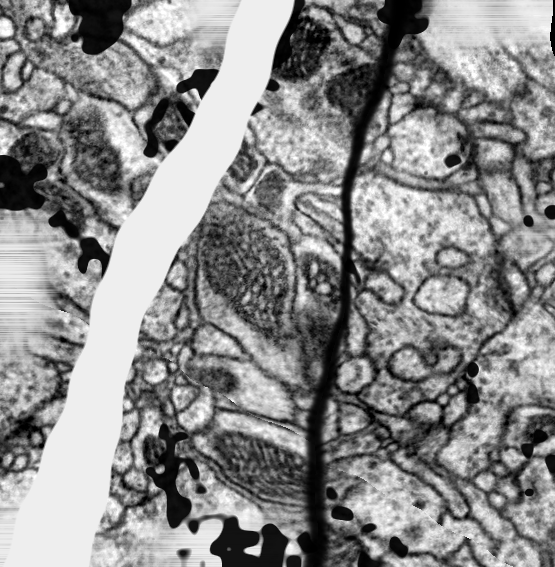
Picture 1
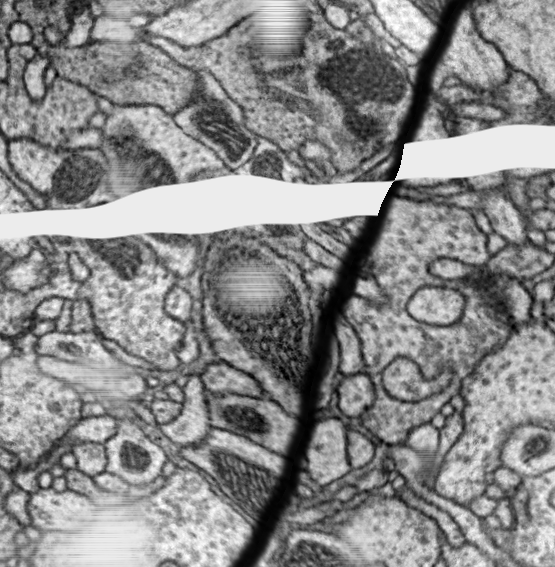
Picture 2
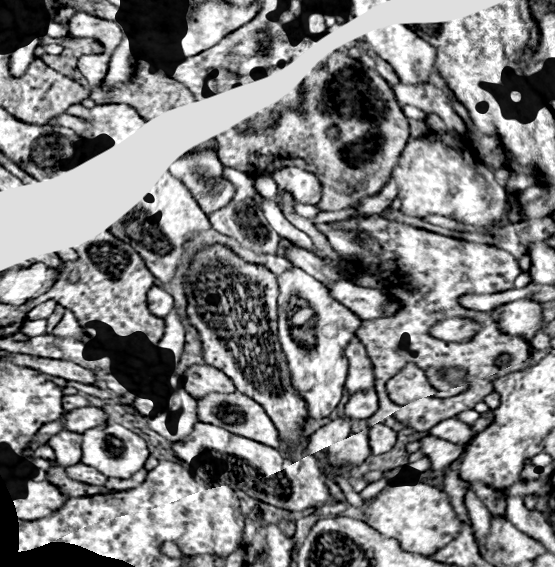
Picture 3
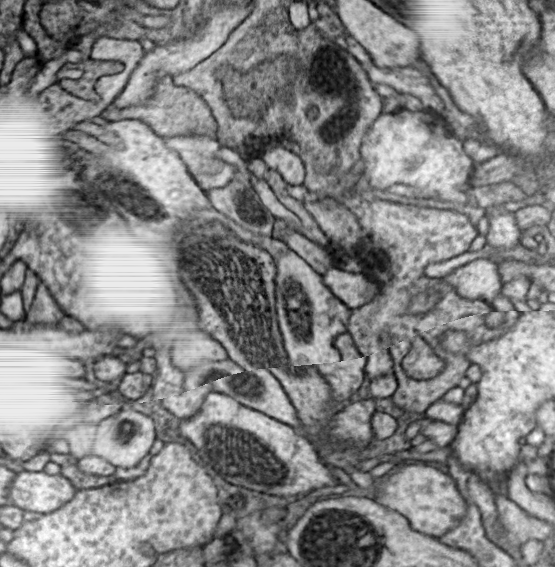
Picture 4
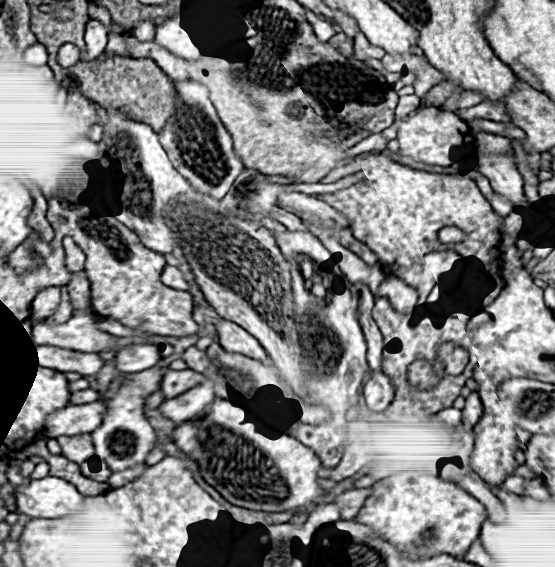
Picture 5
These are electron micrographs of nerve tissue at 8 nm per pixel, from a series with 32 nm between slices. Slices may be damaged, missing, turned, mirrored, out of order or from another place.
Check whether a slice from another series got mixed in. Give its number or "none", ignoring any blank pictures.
none

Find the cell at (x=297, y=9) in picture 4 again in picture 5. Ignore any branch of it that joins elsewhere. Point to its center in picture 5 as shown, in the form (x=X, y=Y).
(x=323, y=30)

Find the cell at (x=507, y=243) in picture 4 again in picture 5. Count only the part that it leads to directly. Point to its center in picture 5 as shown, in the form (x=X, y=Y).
(x=501, y=168)

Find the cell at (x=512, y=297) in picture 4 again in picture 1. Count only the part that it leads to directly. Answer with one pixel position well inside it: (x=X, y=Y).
(x=545, y=277)

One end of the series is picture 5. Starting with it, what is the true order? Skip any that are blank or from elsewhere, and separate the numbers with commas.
5, 1, 2, 3, 4

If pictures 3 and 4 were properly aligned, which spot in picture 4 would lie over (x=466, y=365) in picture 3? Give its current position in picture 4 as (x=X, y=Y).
(x=462, y=328)

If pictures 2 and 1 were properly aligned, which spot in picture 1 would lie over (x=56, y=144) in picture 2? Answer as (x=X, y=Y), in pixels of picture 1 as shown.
(x=22, y=121)

